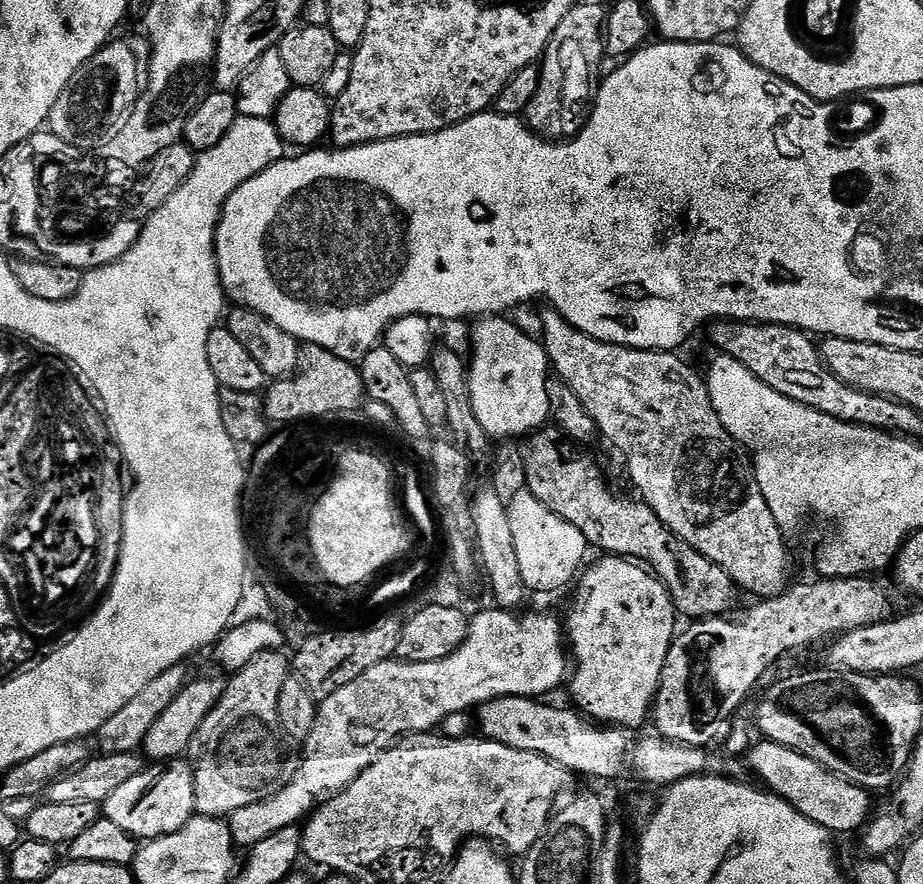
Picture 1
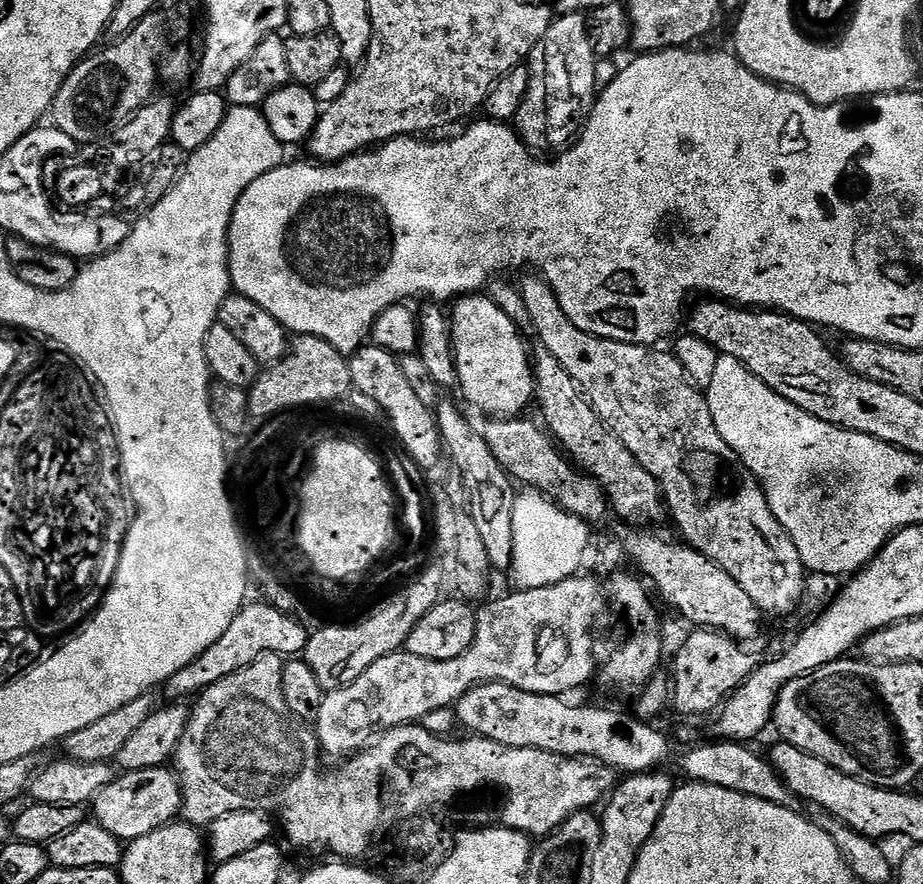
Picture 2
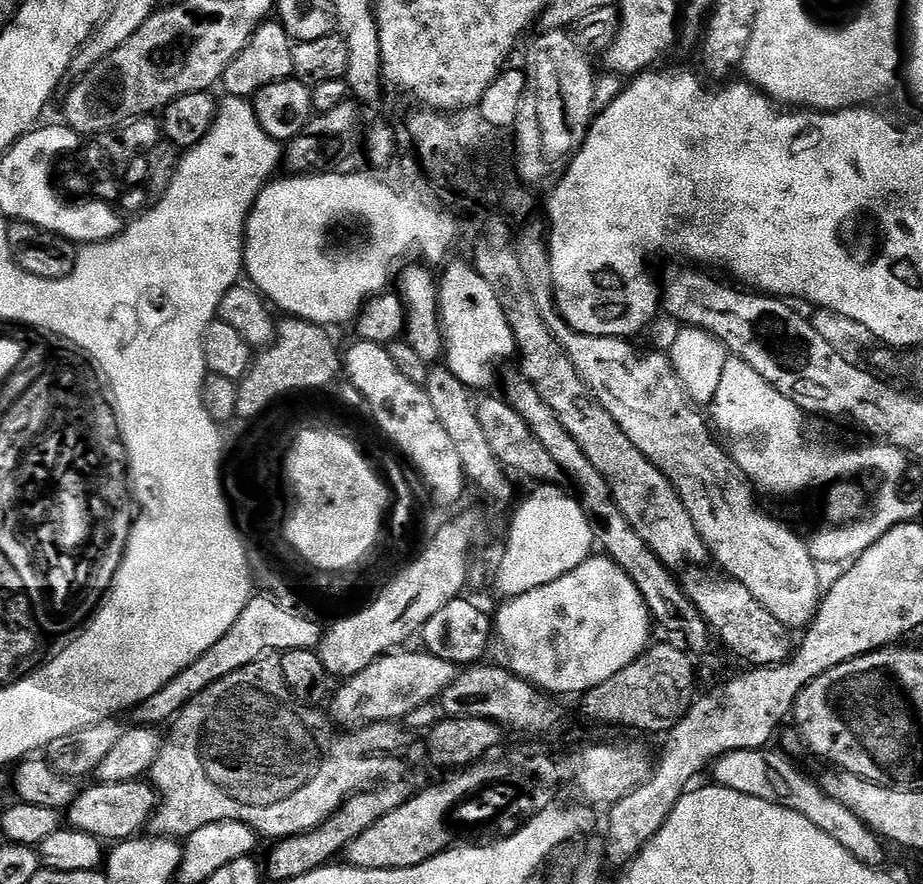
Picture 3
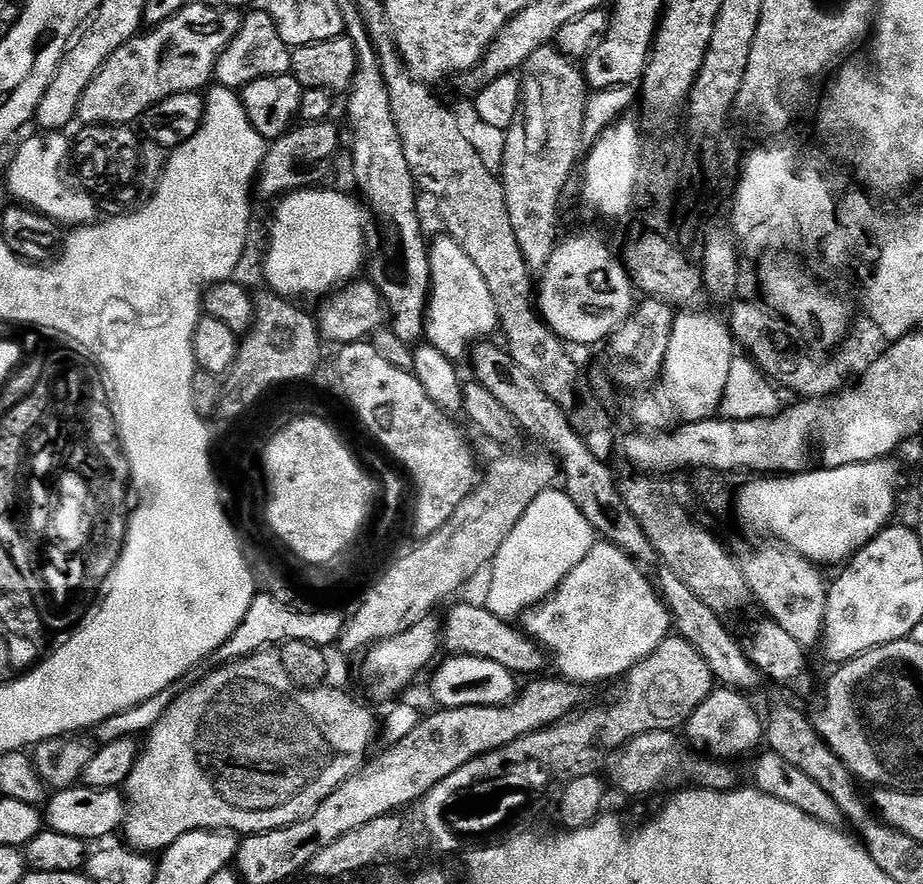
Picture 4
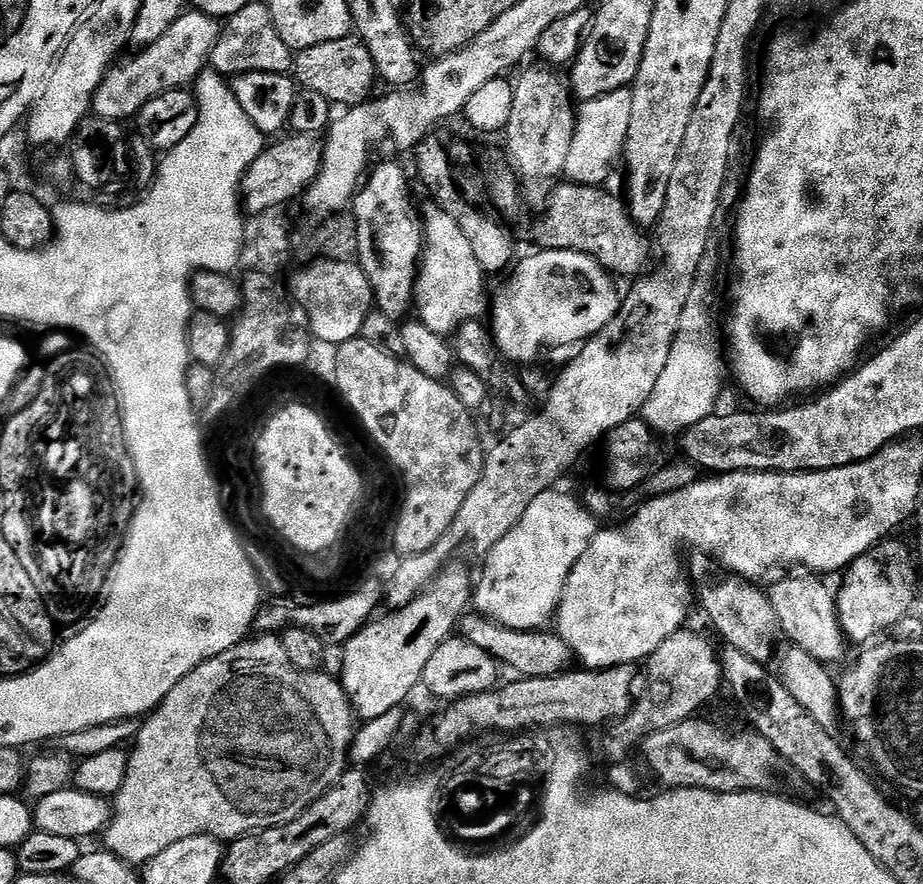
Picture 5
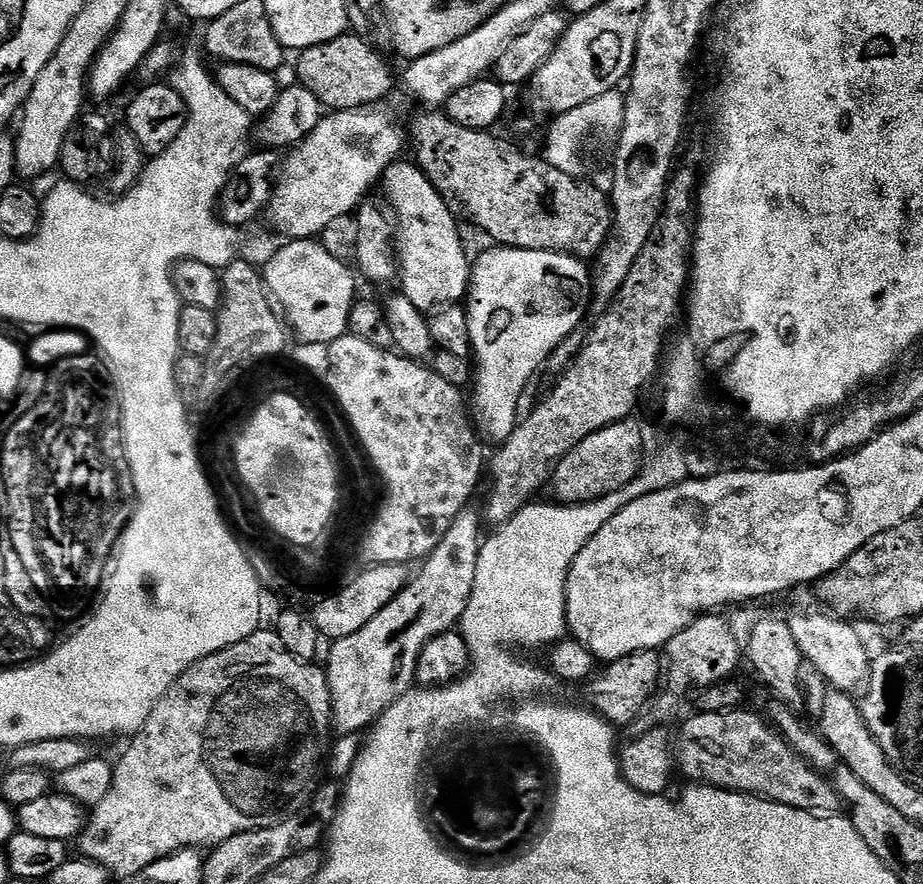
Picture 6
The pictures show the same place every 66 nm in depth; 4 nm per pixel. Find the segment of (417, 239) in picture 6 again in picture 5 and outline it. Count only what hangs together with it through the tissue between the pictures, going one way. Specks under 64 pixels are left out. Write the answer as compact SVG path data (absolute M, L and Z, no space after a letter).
M432 206L428 213L425 211L422 216L420 272L416 276L414 301L418 319L442 337L455 333L468 320L481 319L486 312L484 280L486 274L480 269L478 258L474 258L470 238L462 234L456 219L439 206Z

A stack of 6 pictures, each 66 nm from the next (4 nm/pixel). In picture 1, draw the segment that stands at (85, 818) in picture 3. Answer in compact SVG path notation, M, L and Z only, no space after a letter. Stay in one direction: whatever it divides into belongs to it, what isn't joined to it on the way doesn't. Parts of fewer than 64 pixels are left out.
M184 758L149 763L138 774L134 774L130 782L125 782L120 789L114 790L114 794L110 794L110 798L106 798L102 805L103 819L115 822L121 830L126 830L126 834L136 837L140 842L174 834L174 830L182 830L182 826L186 826L186 822L190 822L195 815L197 815L197 810L194 774L191 763Z

